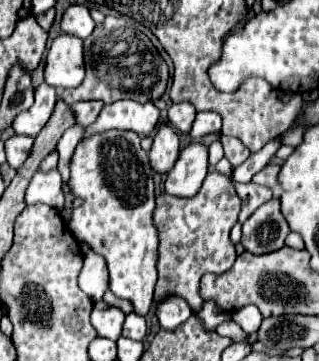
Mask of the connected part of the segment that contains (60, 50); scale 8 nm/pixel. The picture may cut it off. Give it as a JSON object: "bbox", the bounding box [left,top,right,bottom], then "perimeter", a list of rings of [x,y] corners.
{"bbox":[45,33,85,89],"perimeter":[[[61,33],[55,37],[45,63],[45,83],[55,89],[79,87],[85,79],[83,41]]]}

